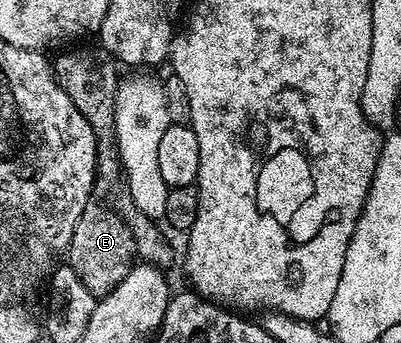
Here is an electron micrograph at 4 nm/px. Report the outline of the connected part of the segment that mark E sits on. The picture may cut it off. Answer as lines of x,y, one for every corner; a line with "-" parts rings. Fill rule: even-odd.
99,45
79,47
60,53
65,55
54,59
54,70
60,88
68,94
70,101
74,101
78,113
82,113
82,117
86,117
86,121
92,127
96,138
96,181
95,197
89,199
86,209
82,209
82,217
78,217
67,240
69,243
66,263
74,269
74,273
78,273
82,285
86,285
86,289
90,289
92,295
103,297
109,295
127,277
134,266
138,252
133,228
129,224
127,227
106,204
98,201
99,198
104,199
111,193
116,178
119,176
121,178
122,175
120,152
116,150
116,122
114,121
118,63
113,59
112,54

